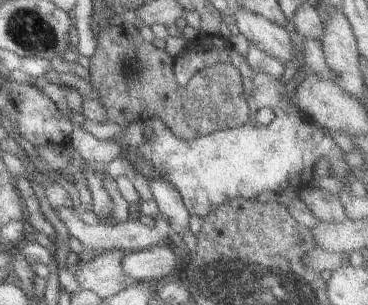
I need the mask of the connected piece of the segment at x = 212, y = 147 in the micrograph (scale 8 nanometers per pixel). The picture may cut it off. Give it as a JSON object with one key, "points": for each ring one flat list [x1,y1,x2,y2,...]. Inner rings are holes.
{"points":[[227,45,225,48,222,46,220,50,215,47,214,49,206,49,204,46,199,49,187,48,182,56,174,60,175,80,182,87,187,85,190,79,201,70,225,60,230,62,230,65,238,68,243,78,243,91,249,106,248,120,242,126,231,129,218,129,194,139,178,138,171,130,166,128,162,120,157,118,132,123,115,137,108,139,108,141,113,141,122,148,120,156,126,156,128,162,132,164,128,172,130,177,133,176,132,172,138,171,146,178,150,178,150,176,166,178,180,193,188,212,192,216,203,217,218,208,220,204,224,204,226,200,232,200,232,198,256,199,260,193,266,191,275,193,288,191,295,194,301,188,308,187,313,183,314,164,318,160,322,160,322,158,328,160,328,164,330,164,329,172,338,180,342,180,350,173,351,169,344,160,345,152,336,145,330,131,308,120,306,115,302,114,296,104,295,93,291,84,284,84,287,82,282,80,282,77,275,80,275,77,271,77,266,73,257,74,256,70,253,70,247,64,247,58,238,53,232,45],[261,108,270,108,274,112,274,118,270,120,270,124,263,125,256,119,256,113],[129,148,134,150,133,155,126,153]]}

